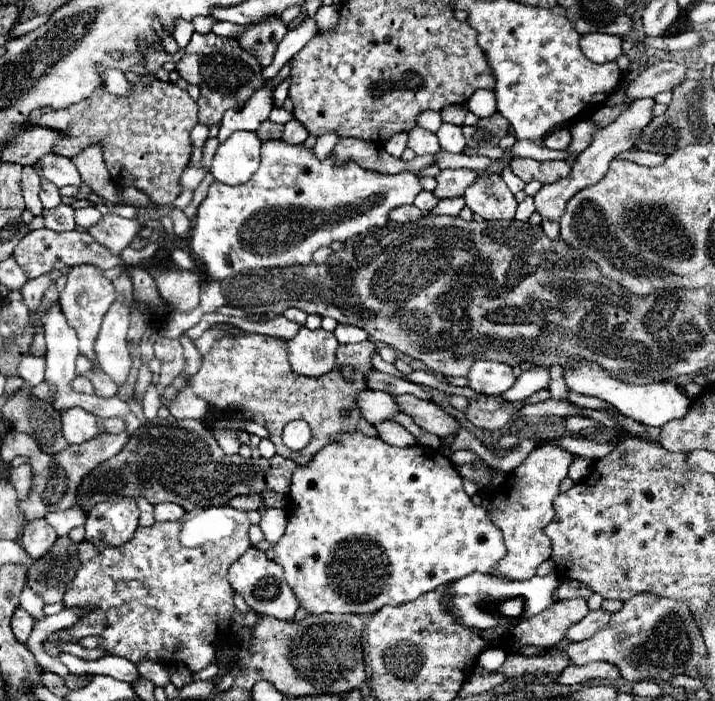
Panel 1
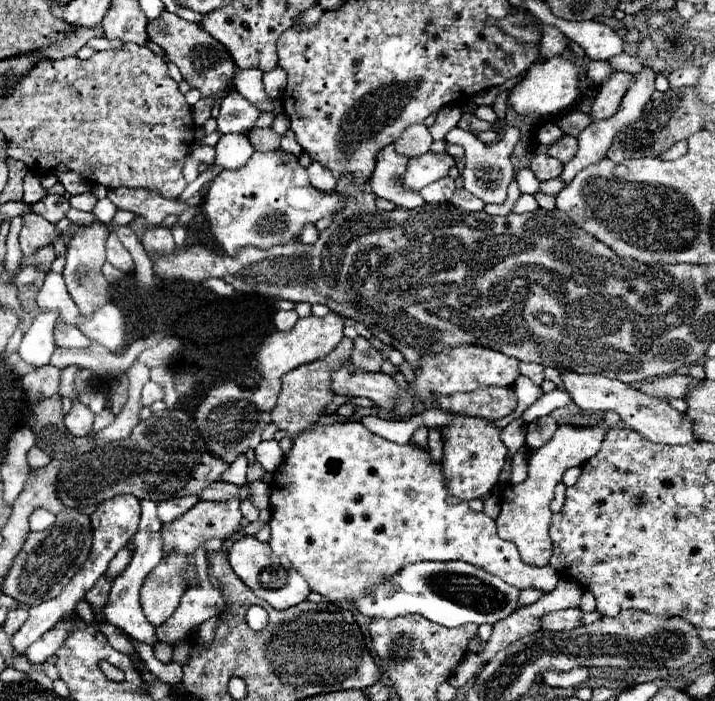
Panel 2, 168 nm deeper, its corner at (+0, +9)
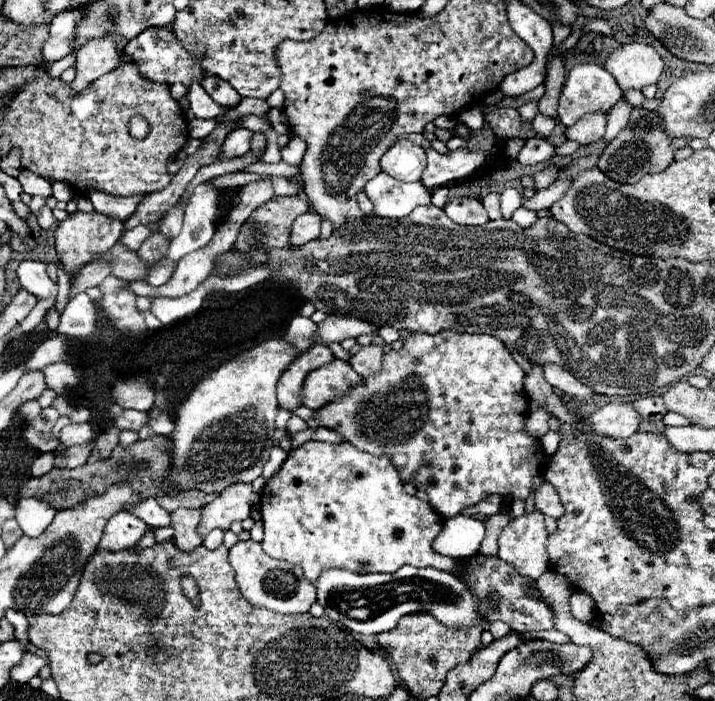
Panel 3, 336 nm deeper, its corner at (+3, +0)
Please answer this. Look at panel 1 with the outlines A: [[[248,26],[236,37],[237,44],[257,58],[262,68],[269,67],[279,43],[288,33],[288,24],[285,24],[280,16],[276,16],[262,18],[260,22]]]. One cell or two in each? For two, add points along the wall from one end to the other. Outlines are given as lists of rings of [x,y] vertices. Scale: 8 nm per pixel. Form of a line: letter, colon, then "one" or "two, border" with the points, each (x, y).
A: one

